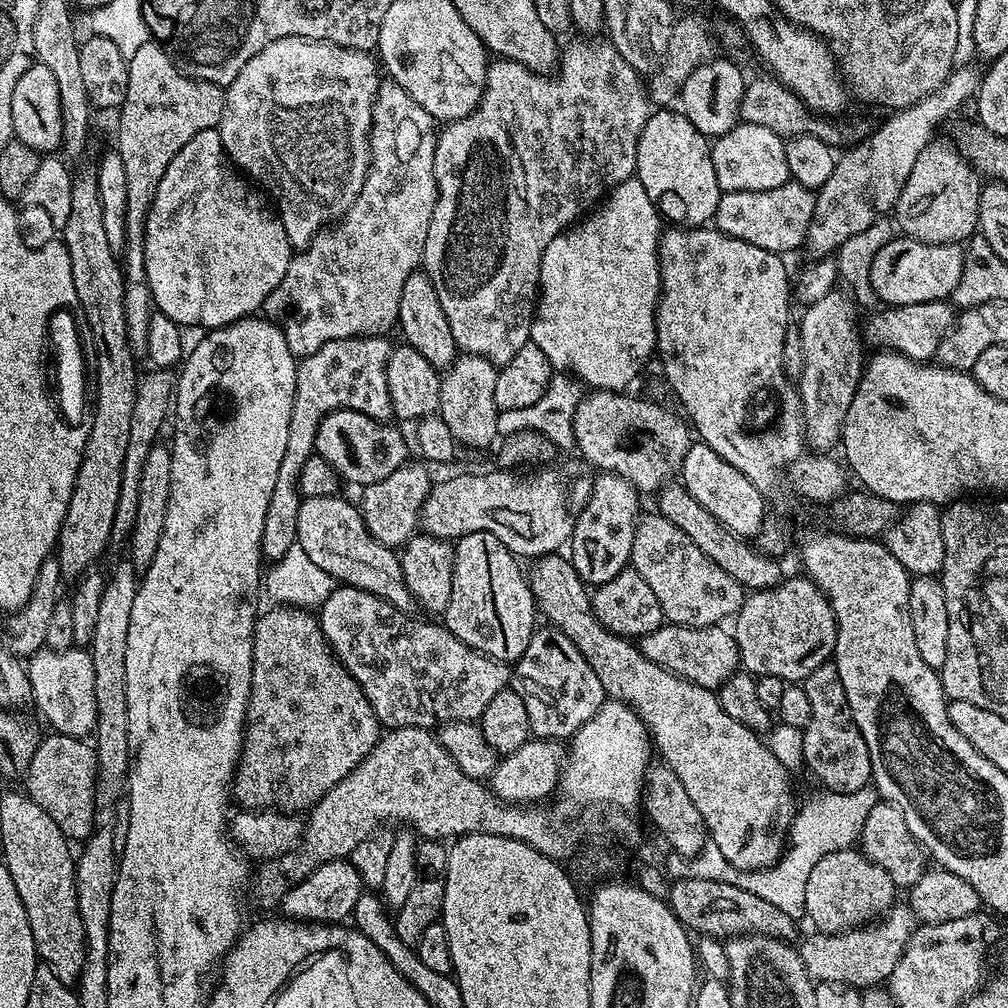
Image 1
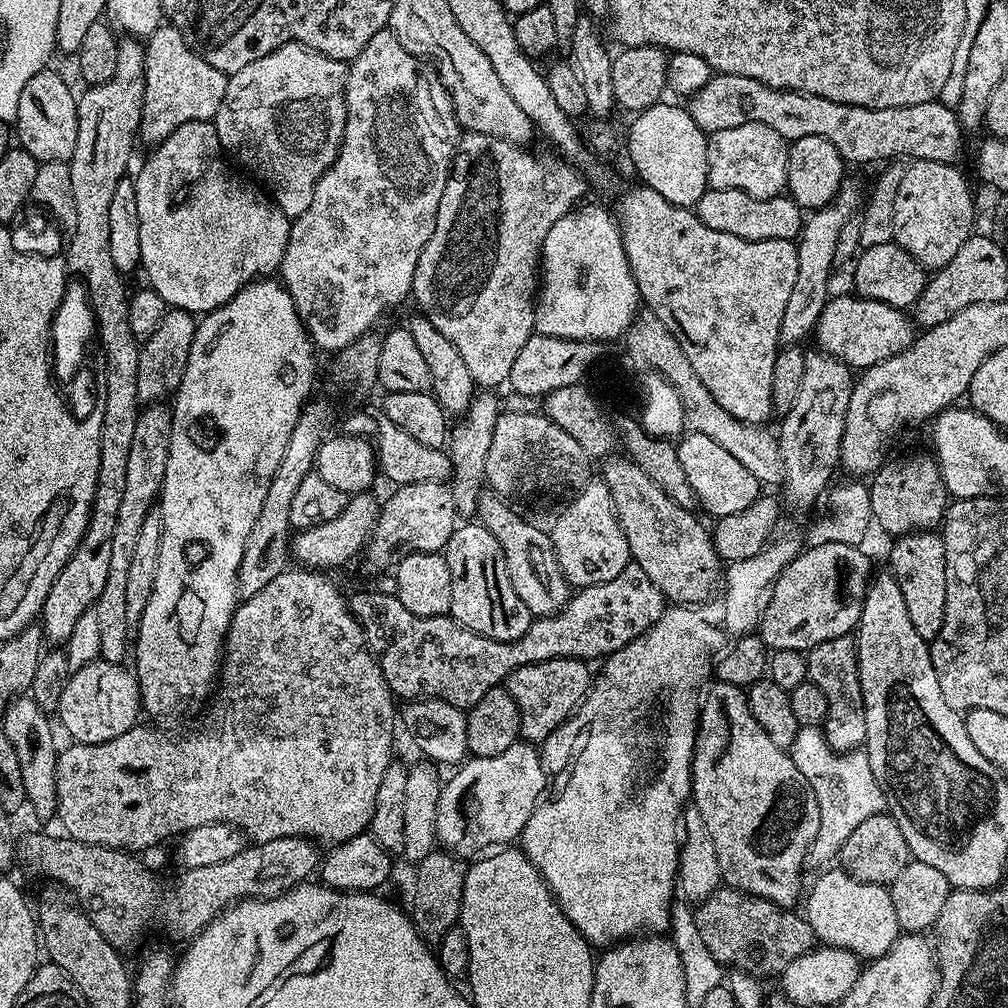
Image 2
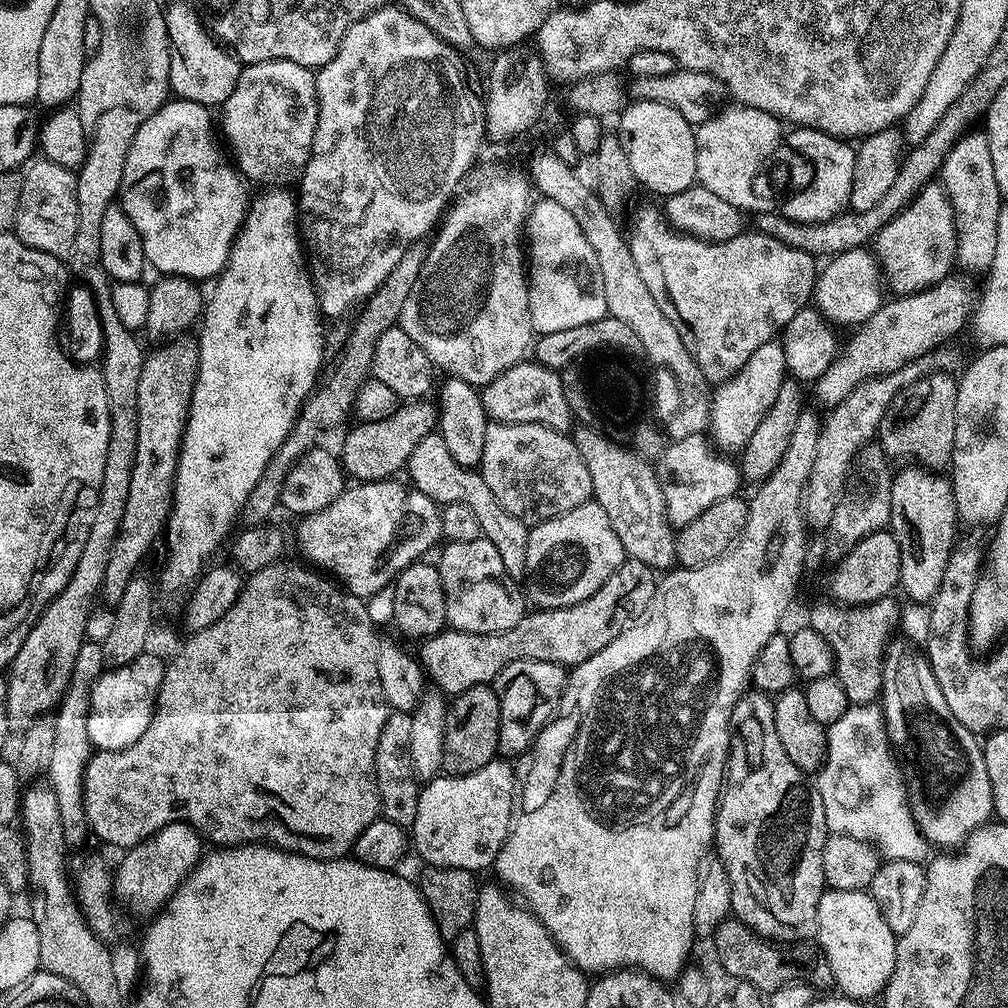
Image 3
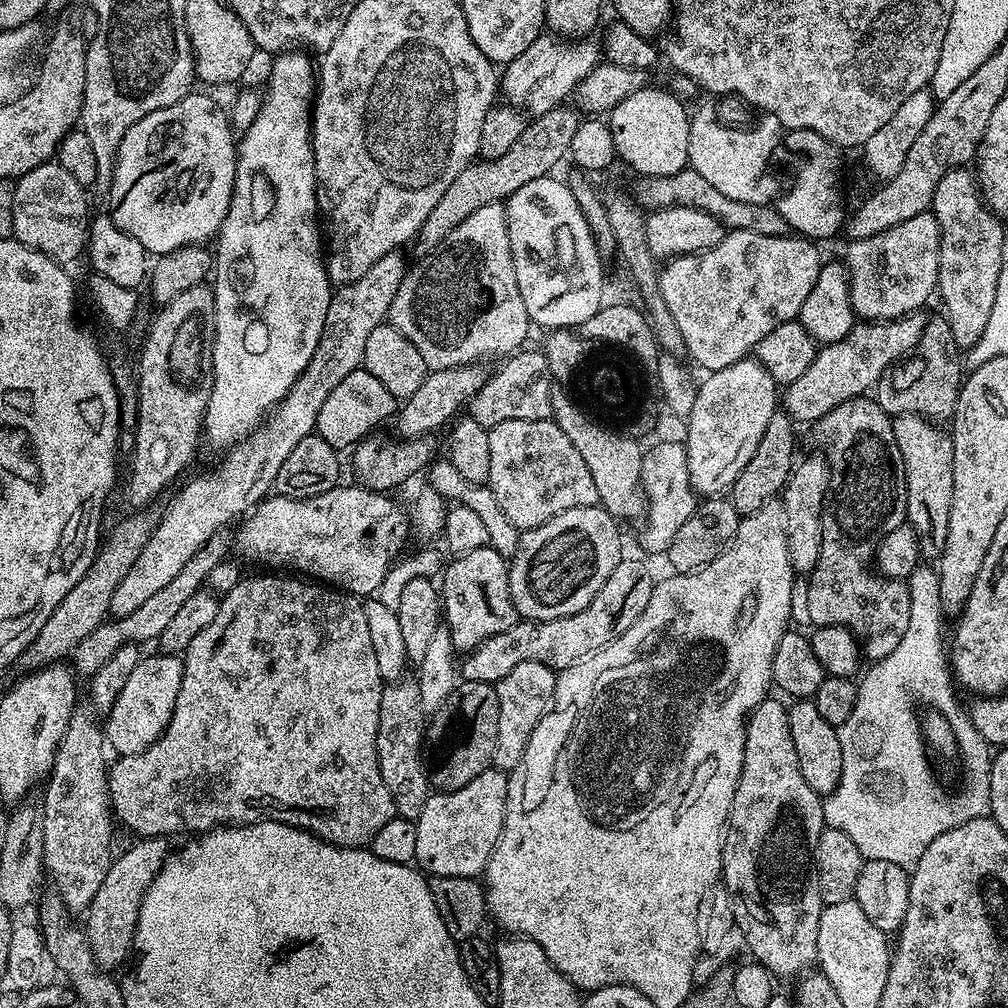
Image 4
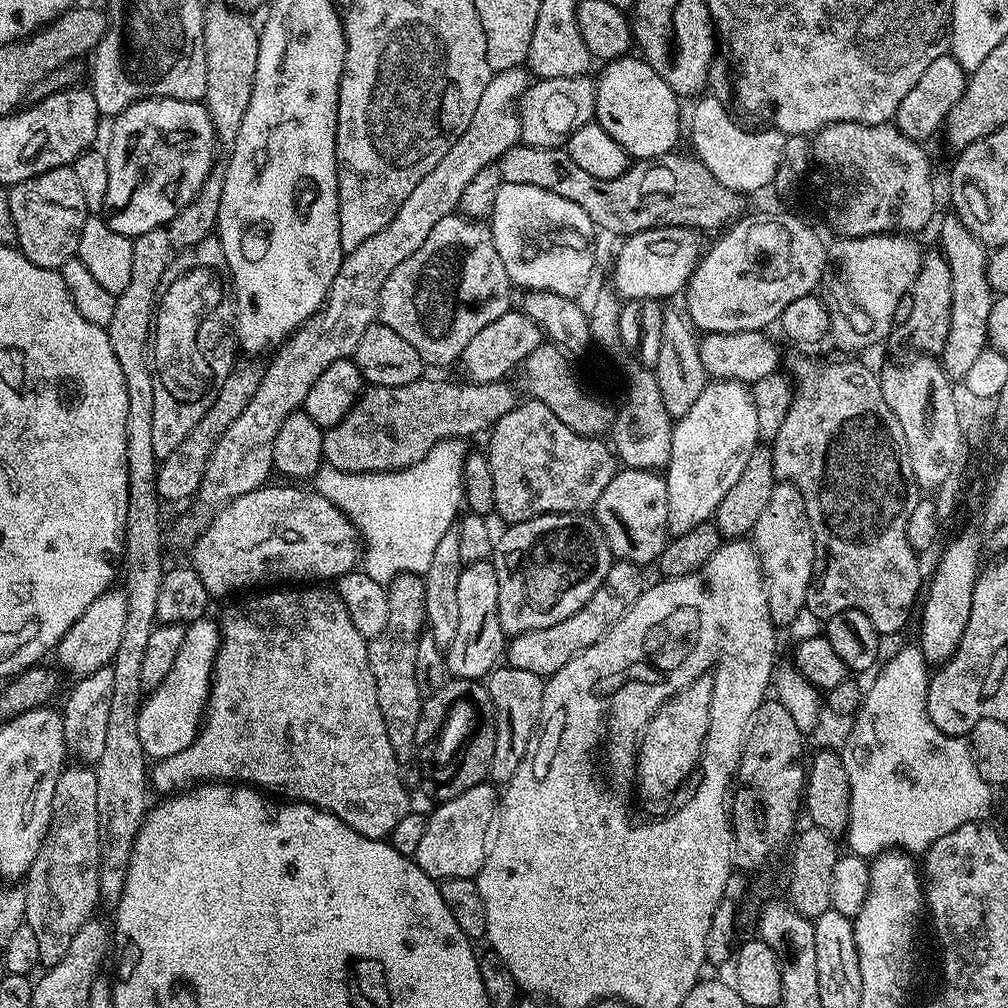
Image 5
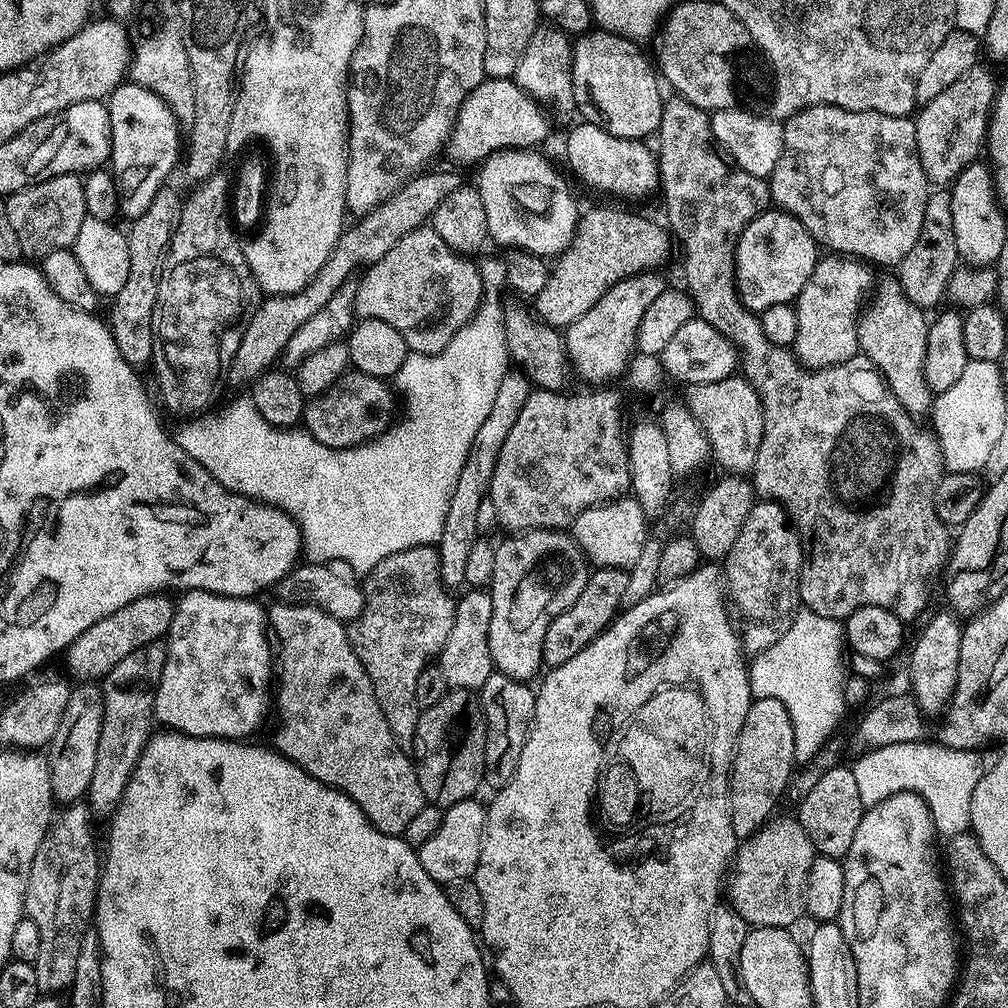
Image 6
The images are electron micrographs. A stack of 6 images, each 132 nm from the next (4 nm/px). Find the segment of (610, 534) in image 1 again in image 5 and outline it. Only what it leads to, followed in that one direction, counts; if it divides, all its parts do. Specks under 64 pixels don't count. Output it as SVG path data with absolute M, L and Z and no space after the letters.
M555 512L549 516L509 524L503 530L505 532L501 536L499 533L495 537L490 559L498 578L498 618L502 622L504 635L508 638L554 626L554 622L570 618L574 610L582 610L590 594L594 594L594 590L602 586L602 578L606 578L614 559L604 531L588 514Z

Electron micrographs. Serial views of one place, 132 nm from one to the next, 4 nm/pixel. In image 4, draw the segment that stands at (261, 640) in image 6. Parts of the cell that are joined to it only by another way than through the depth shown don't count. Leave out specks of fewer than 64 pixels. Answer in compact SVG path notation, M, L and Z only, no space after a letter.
M176 654L145 655L130 670L126 678L126 686L122 686L122 694L114 702L114 706L106 714L106 740L116 754L133 756L146 750L159 740L164 728L174 714L174 702L178 698L178 686L182 686L184 662Z

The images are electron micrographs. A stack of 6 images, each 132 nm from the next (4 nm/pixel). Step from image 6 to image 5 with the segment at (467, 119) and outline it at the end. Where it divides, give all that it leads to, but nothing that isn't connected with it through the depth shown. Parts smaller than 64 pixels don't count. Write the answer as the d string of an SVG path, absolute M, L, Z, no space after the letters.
M587 75L570 78L537 79L520 98L521 141L535 148L558 148L567 145L572 131L593 123L596 115L596 85Z

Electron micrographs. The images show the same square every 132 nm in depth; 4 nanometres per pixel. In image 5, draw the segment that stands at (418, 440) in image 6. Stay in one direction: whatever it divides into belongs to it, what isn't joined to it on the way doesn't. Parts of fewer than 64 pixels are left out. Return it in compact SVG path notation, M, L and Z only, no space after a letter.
M463 439L443 440L435 444L418 462L398 472L343 472L337 468L321 467L314 477L315 491L321 492L330 502L341 508L360 532L362 541L362 568L374 582L389 585L403 572L422 574L434 559L434 550L442 534L453 531L464 504L464 459L469 445Z

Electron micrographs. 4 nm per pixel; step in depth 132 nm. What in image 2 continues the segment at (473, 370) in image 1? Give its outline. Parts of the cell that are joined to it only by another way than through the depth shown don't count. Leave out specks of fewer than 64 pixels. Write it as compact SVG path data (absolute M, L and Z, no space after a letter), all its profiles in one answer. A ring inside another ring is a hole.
M480 390L468 403L468 409L459 417L460 420L451 425L446 451L452 463L450 487L456 515L460 518L476 516L476 505L480 502L482 489L486 481L486 450L490 450L490 441L494 438L494 422L498 422L502 411L501 401L496 401L497 393L492 390ZM481 487L481 488L480 488Z

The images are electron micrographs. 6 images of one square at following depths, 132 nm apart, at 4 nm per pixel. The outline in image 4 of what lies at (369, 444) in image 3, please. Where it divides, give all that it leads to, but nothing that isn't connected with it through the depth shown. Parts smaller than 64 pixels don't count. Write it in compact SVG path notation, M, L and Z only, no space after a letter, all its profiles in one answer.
M477 362L437 372L429 371L422 386L418 386L418 390L414 390L414 394L410 394L407 400L399 405L394 425L396 424L397 430L401 433L397 433L404 438L424 438L429 434L434 434L432 432L436 431L442 424L446 423L445 425L447 425L461 411L459 408L463 404L465 407L472 397L477 396L482 390L482 386L490 375L489 369L486 370L484 367L483 363Z

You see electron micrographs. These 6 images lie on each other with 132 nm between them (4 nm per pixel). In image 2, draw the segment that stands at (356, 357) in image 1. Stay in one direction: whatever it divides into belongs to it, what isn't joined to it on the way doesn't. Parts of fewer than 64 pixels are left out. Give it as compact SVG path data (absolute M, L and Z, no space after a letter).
M309 399L301 410L298 422L290 434L290 442L286 442L282 462L278 462L278 470L274 470L270 478L266 499L262 502L262 510L254 521L254 527L250 529L250 538L246 538L246 550L242 554L238 573L238 592L241 597L258 594L258 590L263 590L269 582L274 582L274 578L278 578L278 574L282 574L289 567L290 502L294 502L294 493L302 478L314 471L320 443L329 435L328 427L332 424L331 406L316 399Z

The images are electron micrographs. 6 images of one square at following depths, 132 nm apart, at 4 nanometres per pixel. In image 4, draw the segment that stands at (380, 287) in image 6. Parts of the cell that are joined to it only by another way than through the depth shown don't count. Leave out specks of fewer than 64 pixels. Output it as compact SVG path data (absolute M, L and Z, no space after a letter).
M503 203L482 206L482 210L474 210L474 214L470 214L470 218L466 218L466 222L462 222L462 226L458 226L454 230L450 230L450 234L446 234L444 241L431 254L417 259L415 262L417 264L413 268L411 265L404 273L402 286L398 286L398 294L394 294L394 302L390 306L387 319L403 336L410 338L410 342L414 342L414 346L418 346L418 354L422 354L428 369L437 372L438 370L446 370L454 366L462 366L463 364L475 364L487 361L487 356L500 356L499 358L504 358L509 354L515 353L523 345L520 343L528 336L530 321L526 314L526 306L522 302L522 294L518 290L518 278L514 274L514 258L510 254L508 213Z

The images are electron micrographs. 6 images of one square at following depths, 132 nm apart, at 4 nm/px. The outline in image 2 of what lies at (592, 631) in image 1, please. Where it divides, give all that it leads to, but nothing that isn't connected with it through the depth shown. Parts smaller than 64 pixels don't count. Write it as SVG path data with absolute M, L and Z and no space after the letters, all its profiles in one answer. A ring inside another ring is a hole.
M488 490L480 497L476 505L476 516L494 538L498 538L498 546L502 546L502 554L506 558L506 574L510 574L510 586L514 586L514 594L522 598L522 606L530 610L534 618L552 616L561 612L568 605L570 585L558 566L558 558L552 549L552 537L536 524L523 520L515 512L511 503L505 502L495 492ZM716 682L703 697L700 723L696 725L696 753L692 755L690 800L704 816L710 842L714 842L721 881L740 892L766 898L779 908L795 909L796 899L802 896L800 871L806 868L808 851L820 825L818 802L814 790L810 790L810 782L802 778L802 770L794 766L791 755L774 746L754 718L743 687Z

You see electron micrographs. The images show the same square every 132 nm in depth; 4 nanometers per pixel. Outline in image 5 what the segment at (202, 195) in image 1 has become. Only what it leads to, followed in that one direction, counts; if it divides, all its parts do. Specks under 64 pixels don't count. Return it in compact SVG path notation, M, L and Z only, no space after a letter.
M149 98L137 100L121 112L124 113L111 121L112 137L106 147L110 182L106 182L104 212L110 230L135 238L146 234L146 230L165 227L195 200L198 190L202 190L206 178L214 170L212 163L216 160L218 141L207 108L195 100Z

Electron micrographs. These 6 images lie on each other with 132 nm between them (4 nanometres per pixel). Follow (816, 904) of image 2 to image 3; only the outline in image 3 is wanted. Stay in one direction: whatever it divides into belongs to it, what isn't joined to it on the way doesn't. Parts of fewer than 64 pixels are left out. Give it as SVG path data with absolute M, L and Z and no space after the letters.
M828 888L818 902L818 943L826 954L832 971L832 983L843 995L852 1000L872 1000L888 984L890 974L894 974L894 958L896 957L896 933L890 930L878 902L867 891L834 890Z

